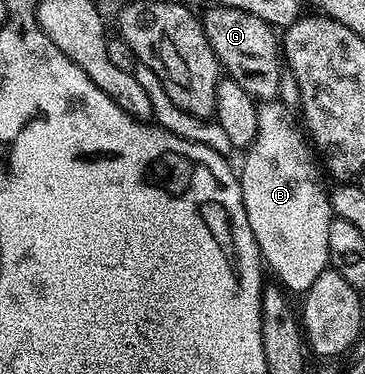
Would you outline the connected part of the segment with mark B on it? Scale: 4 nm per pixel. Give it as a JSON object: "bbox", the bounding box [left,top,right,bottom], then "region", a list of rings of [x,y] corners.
{"bbox":[240,100,332,292],"region":[[[281,100],[258,102],[256,140],[245,151],[246,163],[243,164],[242,170],[240,166],[240,181],[248,224],[252,228],[252,236],[256,236],[258,249],[262,251],[263,263],[268,267],[269,273],[271,270],[279,278],[277,281],[287,291],[305,292],[330,265],[328,224],[332,217],[332,211],[327,187],[322,187],[322,178],[318,175],[319,163],[316,161],[315,151],[296,114],[296,119],[294,119],[294,114],[295,111]]]}

